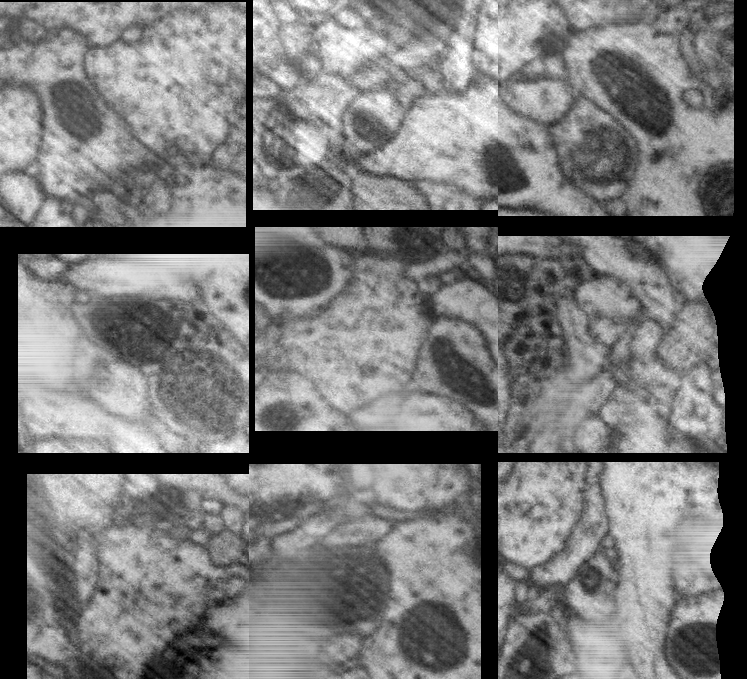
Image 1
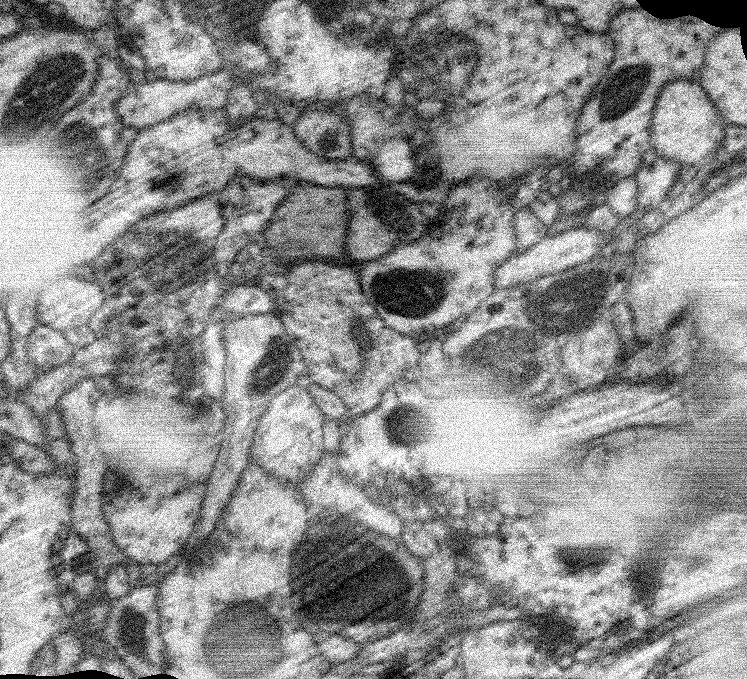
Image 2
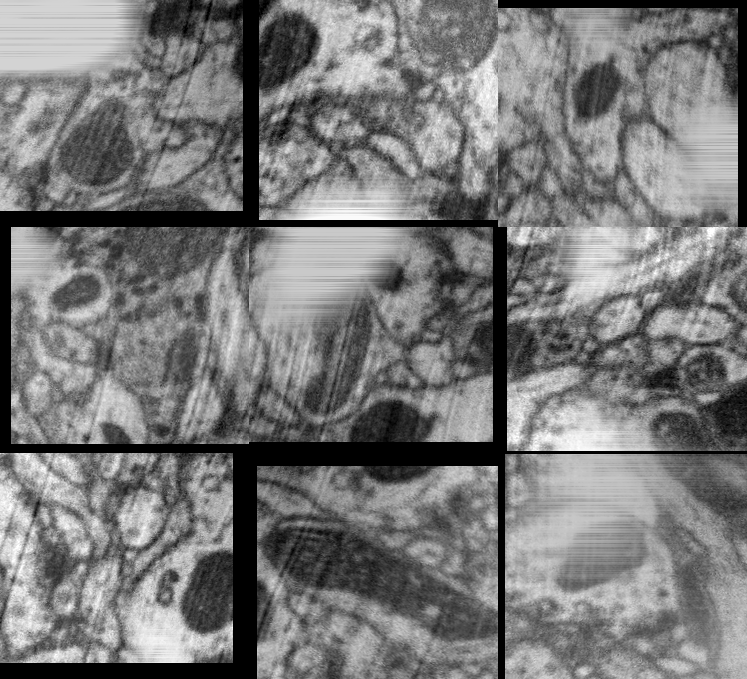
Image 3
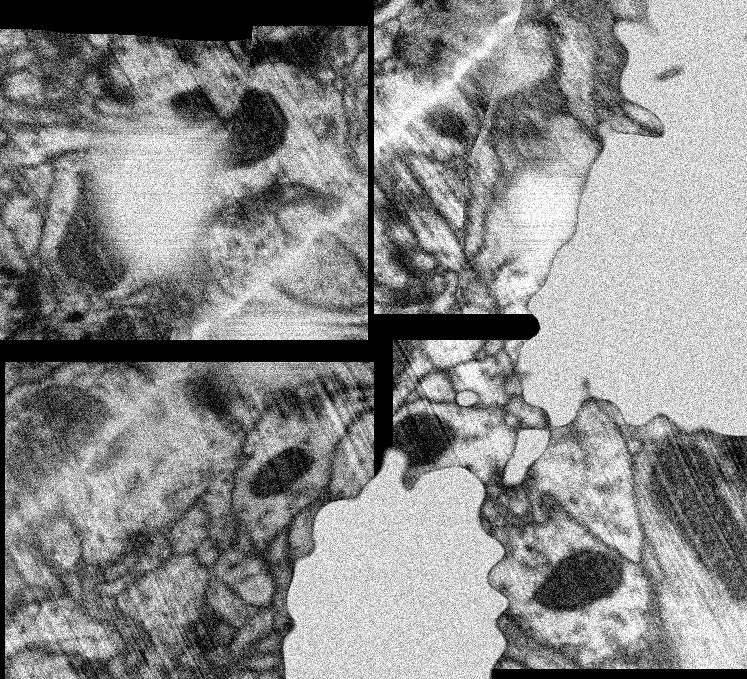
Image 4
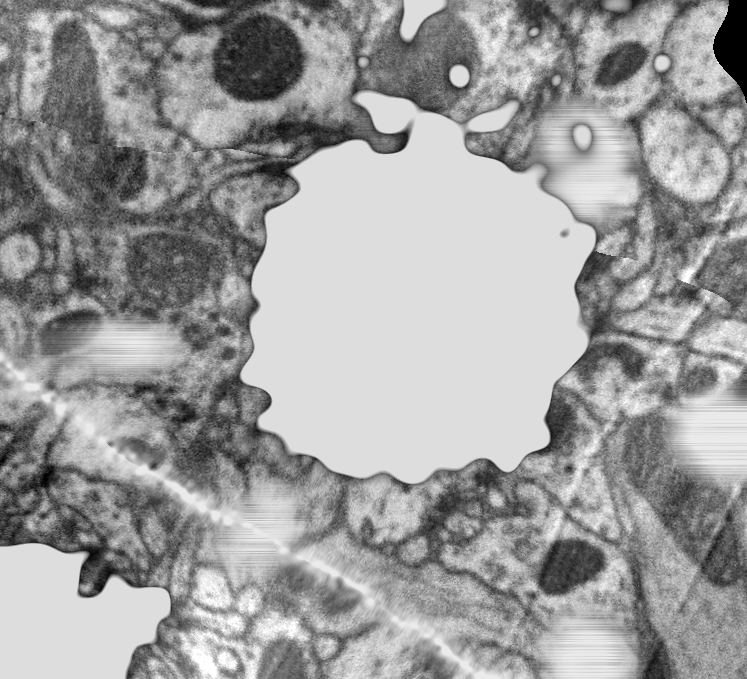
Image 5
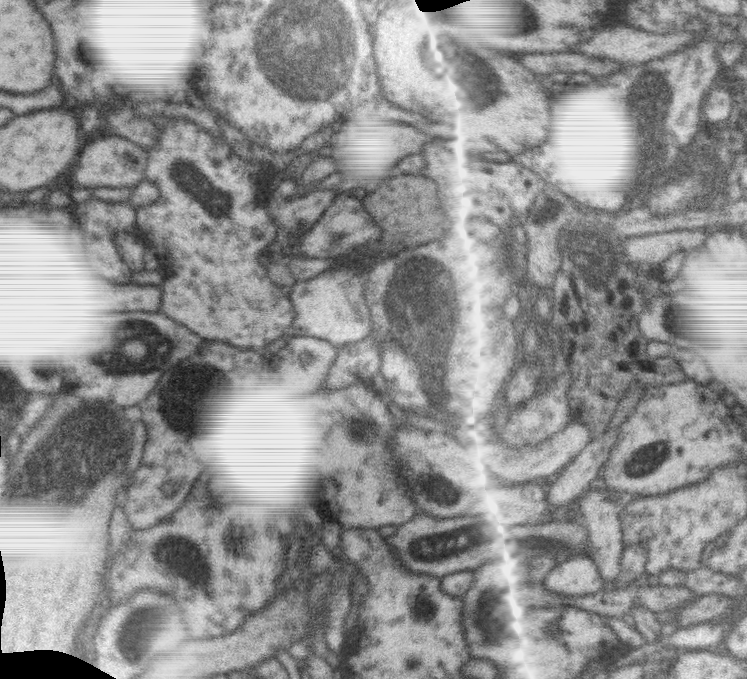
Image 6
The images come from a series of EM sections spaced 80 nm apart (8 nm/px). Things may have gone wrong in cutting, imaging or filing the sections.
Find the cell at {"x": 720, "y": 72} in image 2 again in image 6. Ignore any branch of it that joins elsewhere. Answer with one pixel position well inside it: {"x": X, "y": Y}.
{"x": 0, "y": 39}

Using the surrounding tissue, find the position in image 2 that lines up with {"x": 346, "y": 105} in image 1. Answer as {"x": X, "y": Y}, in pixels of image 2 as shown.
{"x": 353, "y": 116}

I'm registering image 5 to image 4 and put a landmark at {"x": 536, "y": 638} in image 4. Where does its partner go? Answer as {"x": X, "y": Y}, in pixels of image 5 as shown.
{"x": 535, "y": 619}

